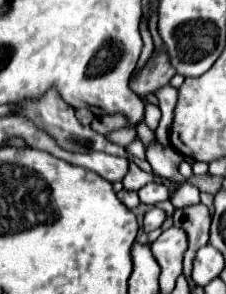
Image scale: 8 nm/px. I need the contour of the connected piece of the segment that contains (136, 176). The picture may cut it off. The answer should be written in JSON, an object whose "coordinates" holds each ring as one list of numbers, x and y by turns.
{"coordinates":[[130,162,130,168,128,168,128,174,124,176,122,184,126,190,140,190,144,184,148,182,158,182,158,184,166,184,172,192,178,188,178,184,174,180,168,180,168,178,160,178,160,176,154,176,150,172,144,172,140,170,134,162]]}

